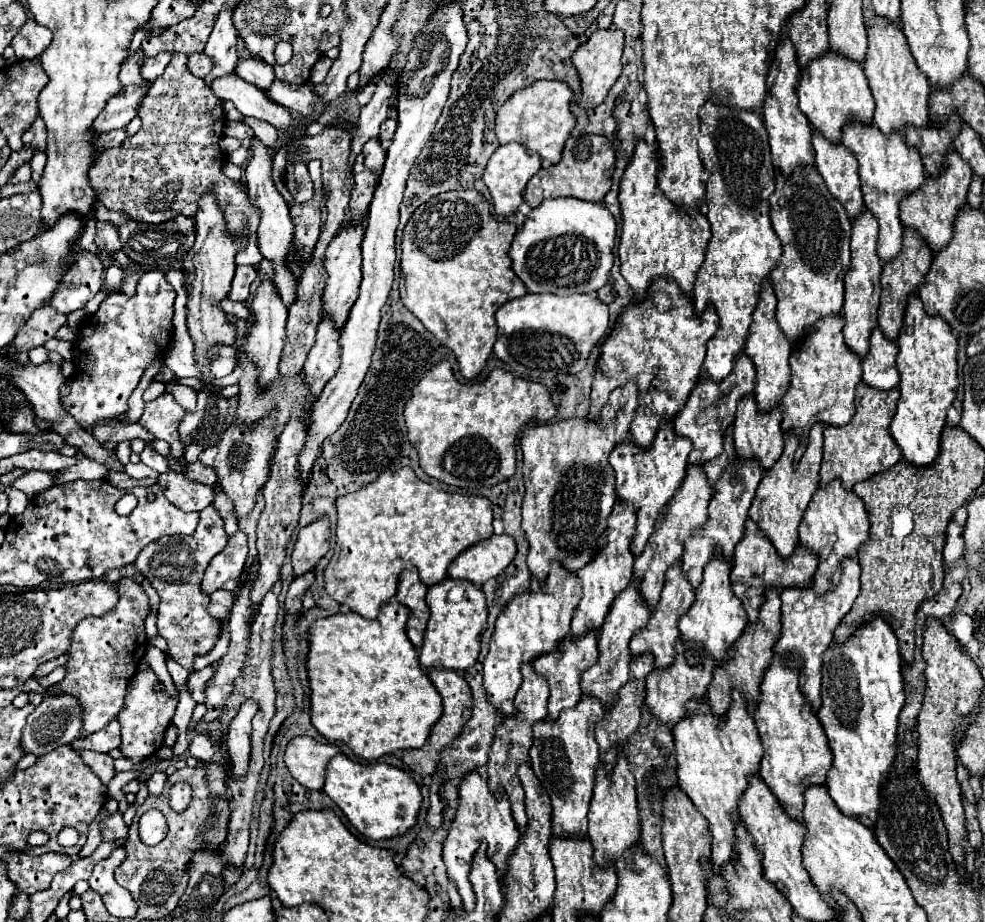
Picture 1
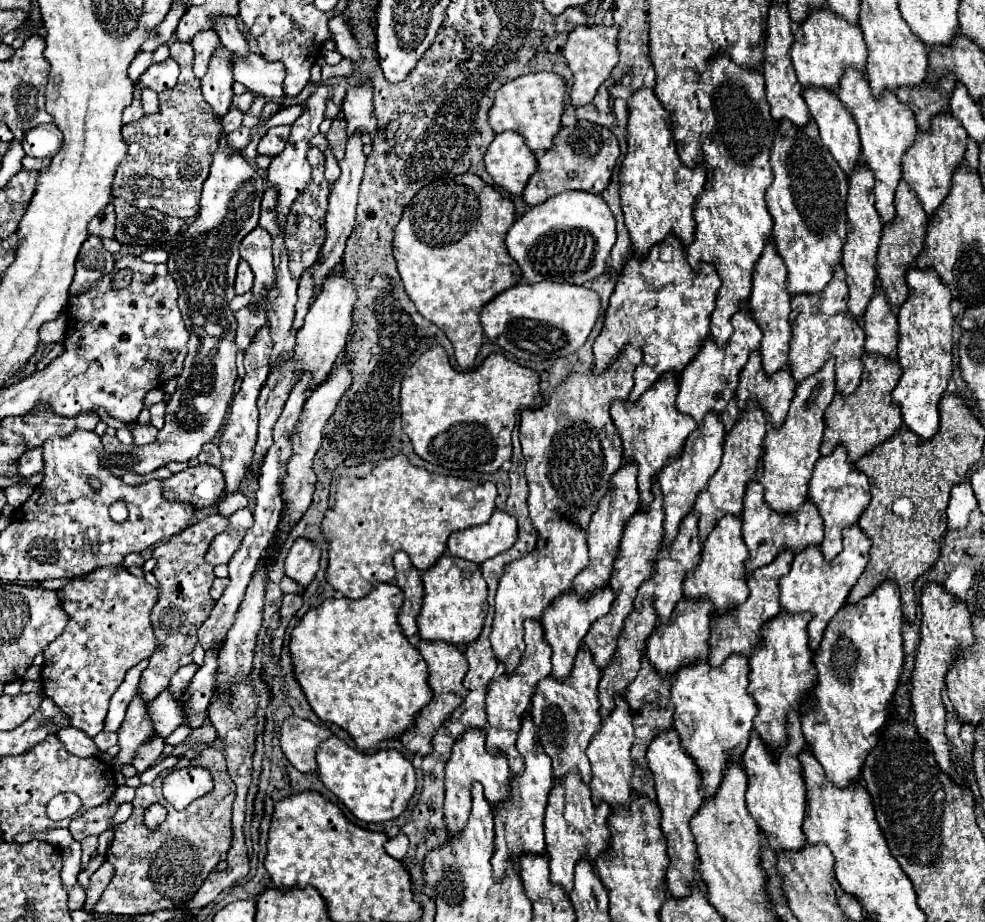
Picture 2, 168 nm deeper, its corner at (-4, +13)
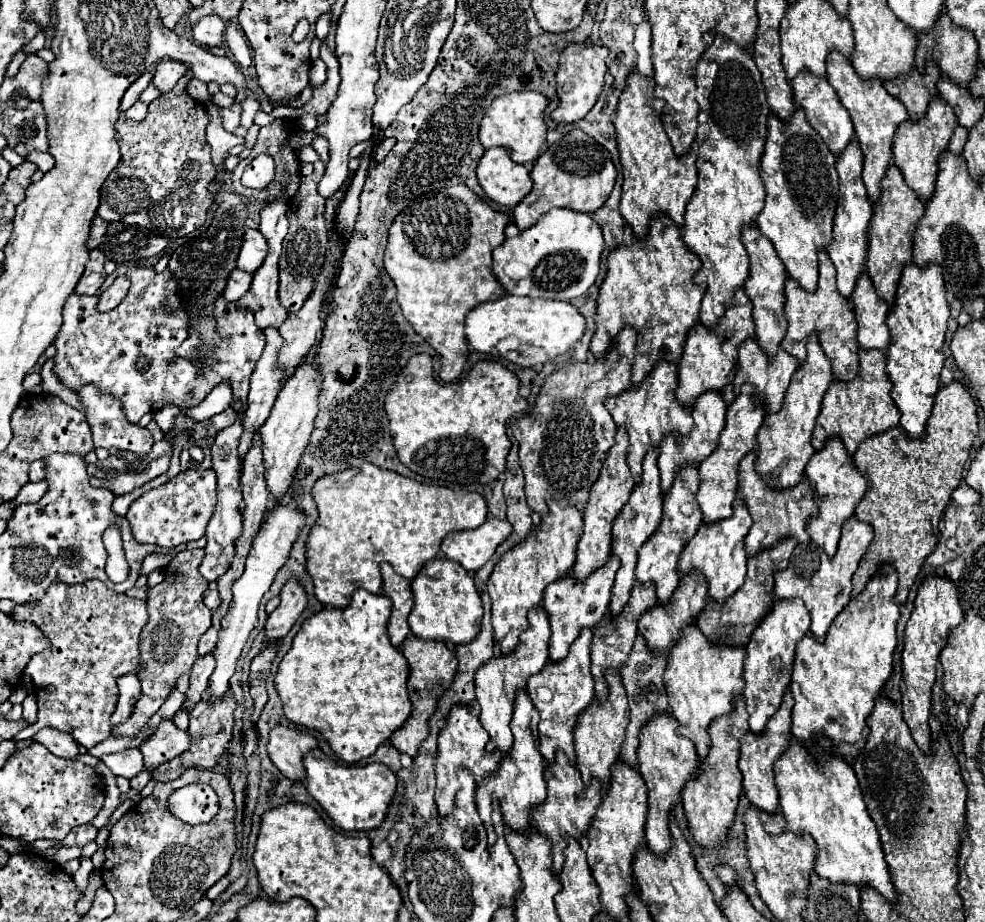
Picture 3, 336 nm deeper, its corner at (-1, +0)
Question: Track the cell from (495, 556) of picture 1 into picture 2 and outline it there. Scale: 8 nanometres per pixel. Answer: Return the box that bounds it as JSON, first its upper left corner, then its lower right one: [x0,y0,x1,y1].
[448,510,518,564]

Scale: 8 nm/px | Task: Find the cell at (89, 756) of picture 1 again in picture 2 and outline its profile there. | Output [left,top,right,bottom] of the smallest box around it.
[56,726,98,758]

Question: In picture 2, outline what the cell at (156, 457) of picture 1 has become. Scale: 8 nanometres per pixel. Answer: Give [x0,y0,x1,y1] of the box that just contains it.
[130,422,158,446]

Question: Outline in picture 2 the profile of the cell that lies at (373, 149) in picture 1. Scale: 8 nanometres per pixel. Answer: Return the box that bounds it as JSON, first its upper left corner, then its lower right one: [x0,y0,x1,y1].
[340,82,376,138]

